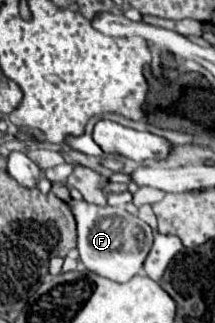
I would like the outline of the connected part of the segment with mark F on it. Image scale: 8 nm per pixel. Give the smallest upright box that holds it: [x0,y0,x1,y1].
[71,201,153,283]

